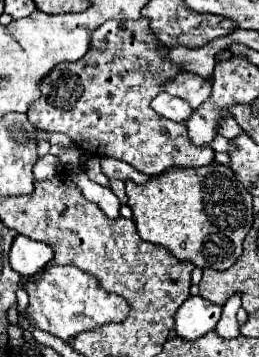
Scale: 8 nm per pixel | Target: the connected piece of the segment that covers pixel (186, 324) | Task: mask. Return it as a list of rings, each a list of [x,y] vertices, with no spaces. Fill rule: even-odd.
[[[188,297],[184,305],[176,313],[176,333],[182,339],[194,341],[208,331],[214,331],[218,319],[220,319],[222,307],[212,305],[204,297]]]

